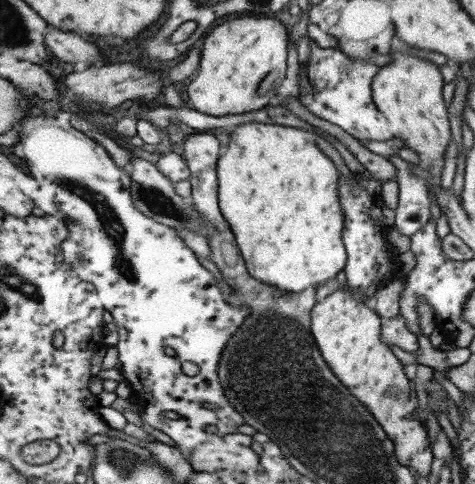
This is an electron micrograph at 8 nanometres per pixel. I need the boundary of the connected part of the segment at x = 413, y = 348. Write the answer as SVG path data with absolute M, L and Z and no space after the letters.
M400 313L394 318L382 320L380 336L388 346L399 346L405 352L415 353L419 357L417 336L408 328L406 319Z

